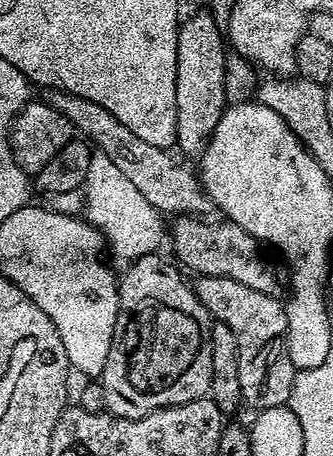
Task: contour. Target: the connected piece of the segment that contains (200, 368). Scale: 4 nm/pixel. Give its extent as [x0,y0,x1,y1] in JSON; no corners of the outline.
[102,253,214,418]

